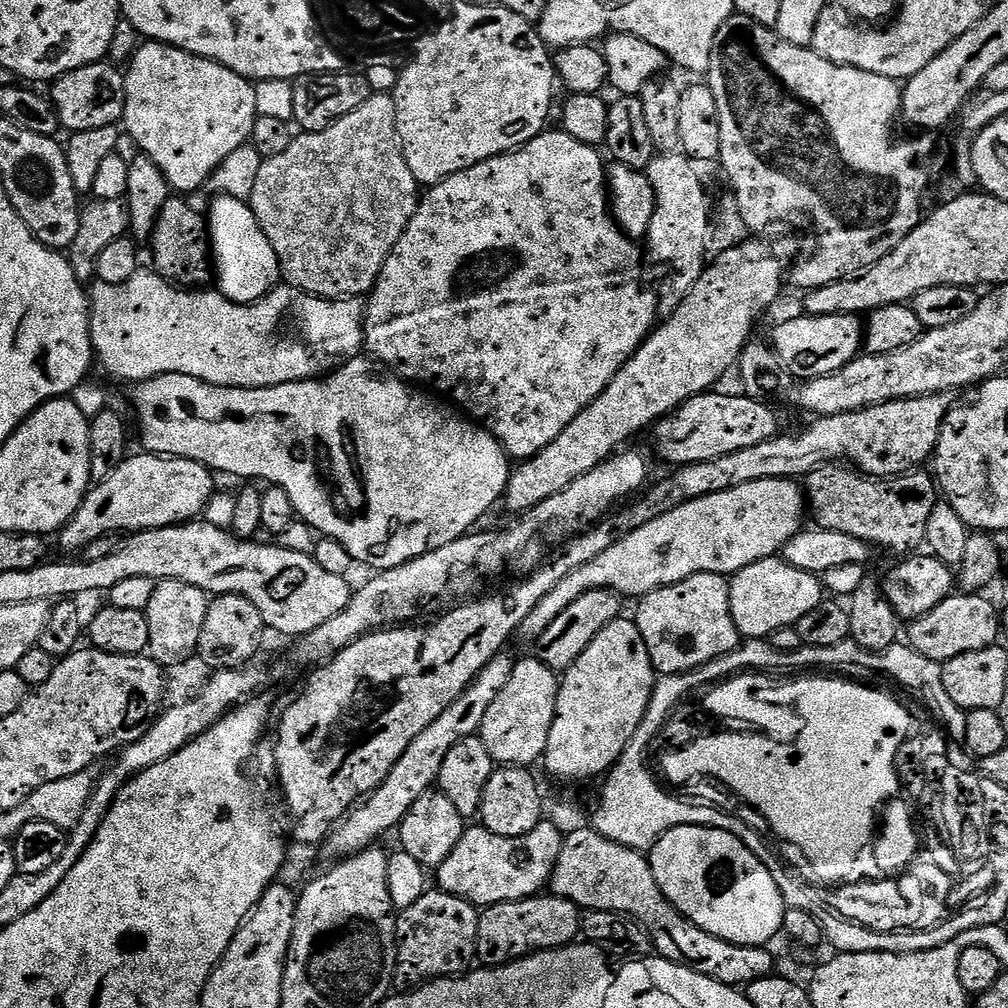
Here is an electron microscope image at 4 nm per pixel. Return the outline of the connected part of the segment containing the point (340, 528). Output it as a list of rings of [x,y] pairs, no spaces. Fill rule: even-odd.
[[[364,354],[343,361],[339,367],[329,371],[323,378],[299,380],[269,388],[223,388],[217,384],[202,382],[190,374],[162,374],[139,381],[133,388],[136,389],[132,392],[132,408],[136,411],[137,422],[140,423],[140,440],[144,443],[145,453],[153,456],[186,458],[205,464],[216,474],[229,472],[232,476],[245,476],[243,479],[248,482],[260,482],[260,479],[264,479],[265,485],[286,490],[286,494],[290,494],[290,502],[297,517],[307,524],[313,533],[342,542],[342,546],[350,550],[357,565],[365,564],[366,567],[372,568],[371,570],[385,572],[394,566],[402,566],[422,554],[433,552],[442,546],[450,546],[450,542],[469,535],[479,525],[476,523],[495,504],[501,503],[504,491],[508,488],[510,457],[489,432],[479,423],[453,410],[447,403],[433,398],[427,391],[403,380],[401,376],[385,368],[379,360],[371,359]]]

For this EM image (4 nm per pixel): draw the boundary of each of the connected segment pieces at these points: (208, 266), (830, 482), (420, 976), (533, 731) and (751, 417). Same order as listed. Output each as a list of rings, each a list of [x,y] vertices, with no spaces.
[[[180,194],[169,195],[162,214],[154,226],[150,241],[152,247],[151,267],[162,278],[166,278],[177,288],[200,290],[213,279],[214,261],[212,259],[212,237],[208,234],[208,222],[203,211],[199,212],[192,204],[187,204]]]
[[[829,462],[816,468],[809,476],[803,477],[802,488],[806,493],[806,504],[817,525],[830,530],[838,530],[842,534],[854,534],[854,538],[865,540],[866,543],[889,548],[892,552],[908,554],[924,544],[926,524],[930,522],[930,512],[934,510],[938,499],[938,485],[931,475],[924,470],[905,472],[902,476],[877,478],[866,476],[852,466],[840,462]]]
[[[429,890],[396,918],[396,980],[419,986],[437,978],[463,976],[477,963],[481,909],[449,892]]]
[[[535,655],[517,659],[514,674],[506,678],[506,687],[494,697],[493,704],[486,709],[486,718],[482,718],[479,730],[480,741],[486,750],[490,750],[490,758],[500,766],[509,768],[528,768],[532,764],[539,765],[543,761],[550,742],[550,726],[556,717],[558,706],[558,690],[560,689],[560,676],[550,666],[546,666]]]
[[[709,390],[704,392],[701,396],[690,398],[686,402],[682,402],[676,407],[674,412],[669,412],[668,415],[663,416],[661,420],[656,421],[654,425],[654,433],[656,432],[656,452],[665,460],[666,463],[672,464],[668,466],[679,466],[681,464],[693,464],[694,462],[710,462],[710,458],[722,458],[722,454],[734,454],[734,450],[746,450],[746,446],[758,446],[758,442],[766,442],[770,438],[774,438],[781,431],[780,416],[771,408],[768,402],[763,399],[756,399],[745,394],[738,394],[738,396],[727,396],[721,390]]]

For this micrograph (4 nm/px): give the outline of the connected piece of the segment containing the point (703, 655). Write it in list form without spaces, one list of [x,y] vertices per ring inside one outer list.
[[[694,574],[694,578],[686,578],[686,582],[678,582],[674,586],[666,586],[662,590],[654,590],[650,594],[639,597],[637,604],[640,605],[636,608],[634,619],[642,634],[642,642],[646,642],[650,662],[660,676],[693,672],[695,668],[722,658],[740,647],[742,637],[734,626],[734,618],[730,614],[728,582],[728,576]]]

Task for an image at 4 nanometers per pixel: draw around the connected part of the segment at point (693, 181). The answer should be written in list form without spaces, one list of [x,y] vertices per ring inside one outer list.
[[[678,151],[659,153],[646,169],[656,199],[654,218],[650,218],[650,230],[646,237],[646,260],[649,265],[664,264],[664,281],[658,287],[658,308],[664,314],[672,312],[684,301],[686,294],[690,294],[694,282],[702,278],[710,260],[706,240],[714,208],[708,205],[704,180],[695,167],[699,168],[691,156]]]

